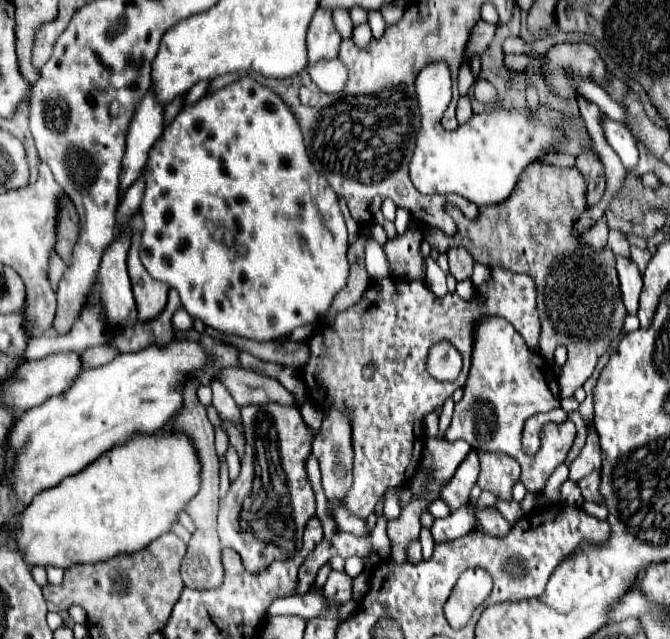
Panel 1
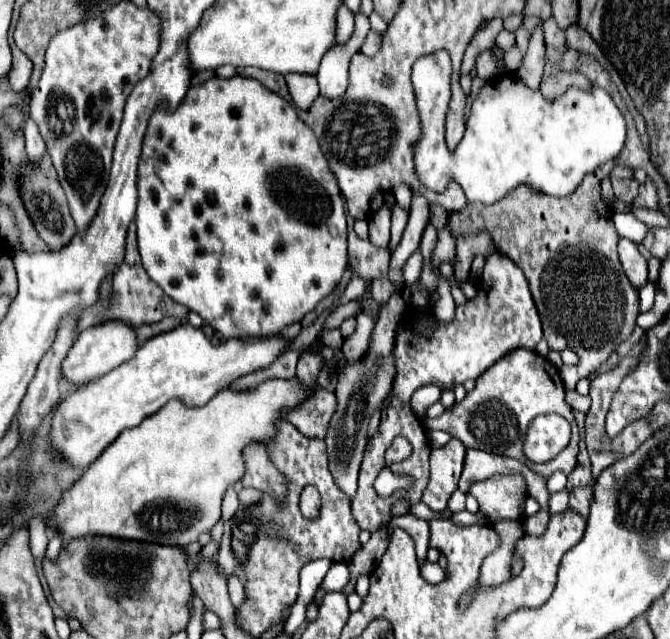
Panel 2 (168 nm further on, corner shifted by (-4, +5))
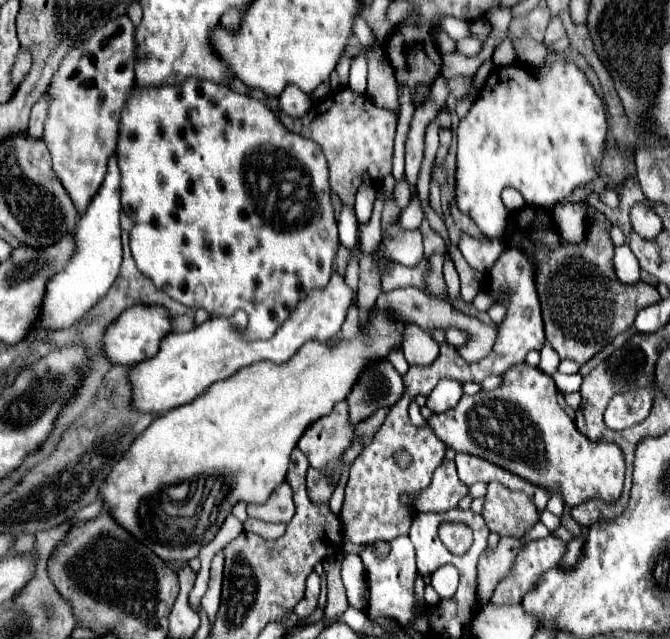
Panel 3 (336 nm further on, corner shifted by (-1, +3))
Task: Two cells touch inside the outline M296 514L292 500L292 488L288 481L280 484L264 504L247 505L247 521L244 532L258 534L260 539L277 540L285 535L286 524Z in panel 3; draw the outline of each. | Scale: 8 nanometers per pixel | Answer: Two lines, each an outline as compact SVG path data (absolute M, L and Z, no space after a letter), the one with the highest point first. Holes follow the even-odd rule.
M284 481L278 488L275 488L264 504L247 505L248 517L267 523L286 525L293 519L294 514L296 514L296 508L292 500L292 488L288 481Z
M248 517L244 522L244 532L258 534L260 539L267 541L277 540L285 535L286 525L281 523L267 523L262 520Z

